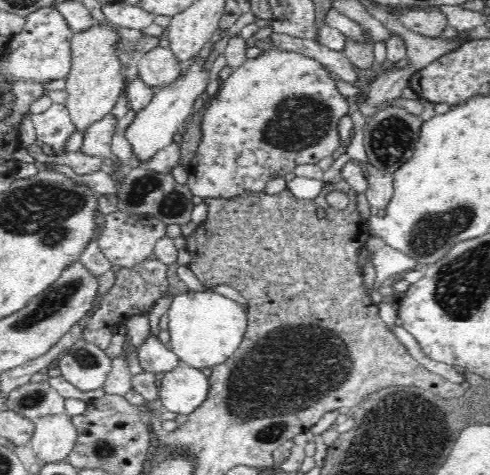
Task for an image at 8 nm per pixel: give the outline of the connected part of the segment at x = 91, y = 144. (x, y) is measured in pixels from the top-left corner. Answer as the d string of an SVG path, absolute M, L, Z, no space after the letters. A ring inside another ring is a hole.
M111 113L102 120L96 121L86 129L86 134L82 136L79 152L86 156L97 156L112 162L114 153L110 150L113 135L116 133L118 119Z

